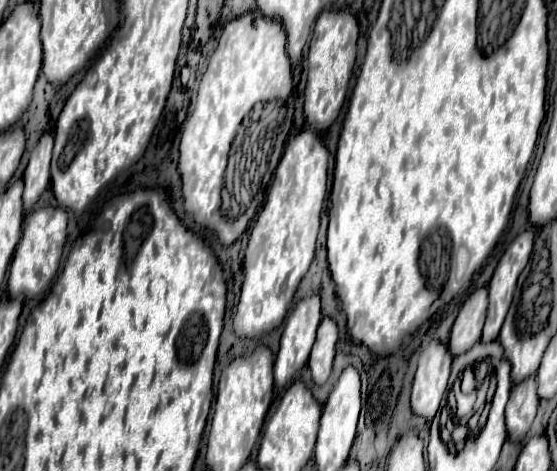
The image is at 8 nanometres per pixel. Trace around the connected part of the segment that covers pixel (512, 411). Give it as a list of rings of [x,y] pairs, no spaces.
[[[535,377],[525,379],[523,383],[515,385],[507,403],[505,419],[507,419],[507,431],[509,439],[515,443],[521,443],[537,415],[539,397],[537,397],[537,381]]]

